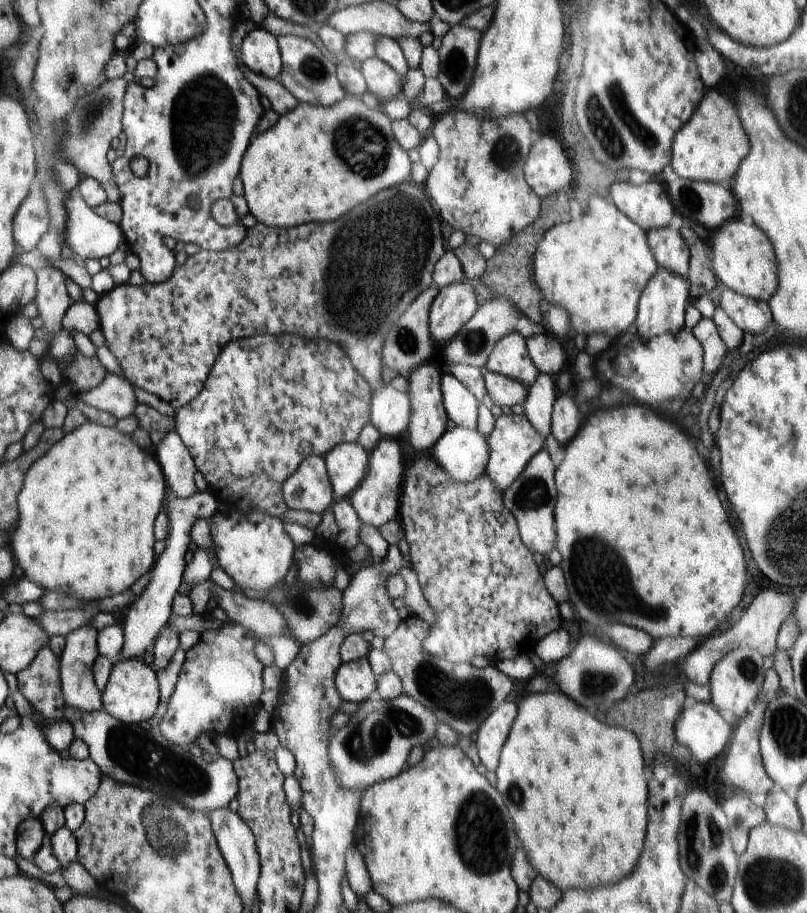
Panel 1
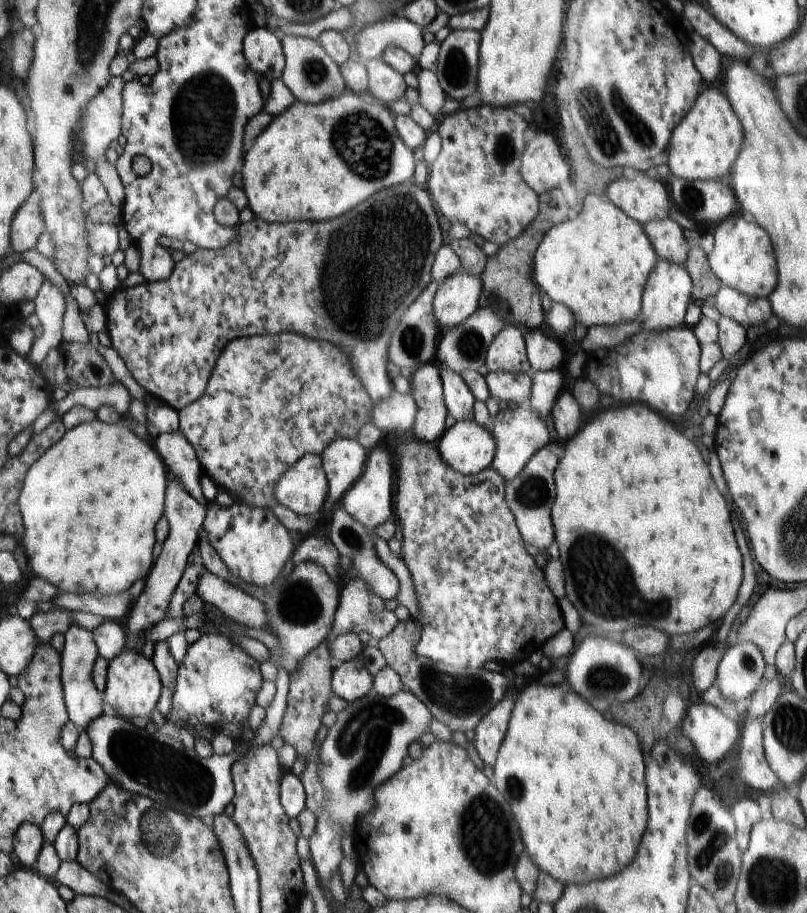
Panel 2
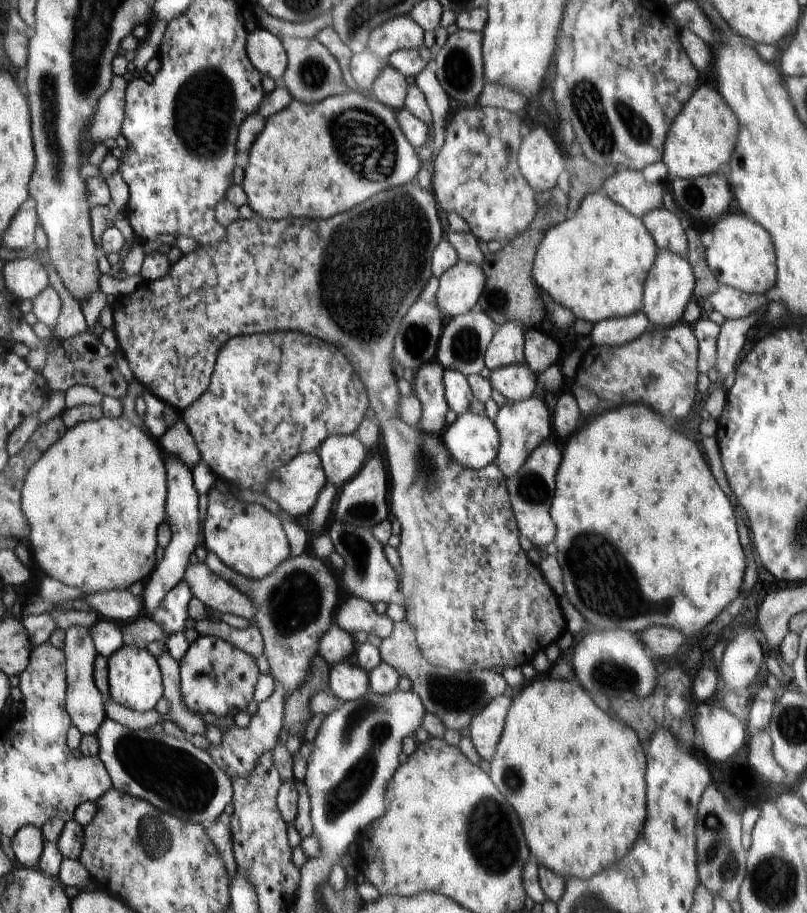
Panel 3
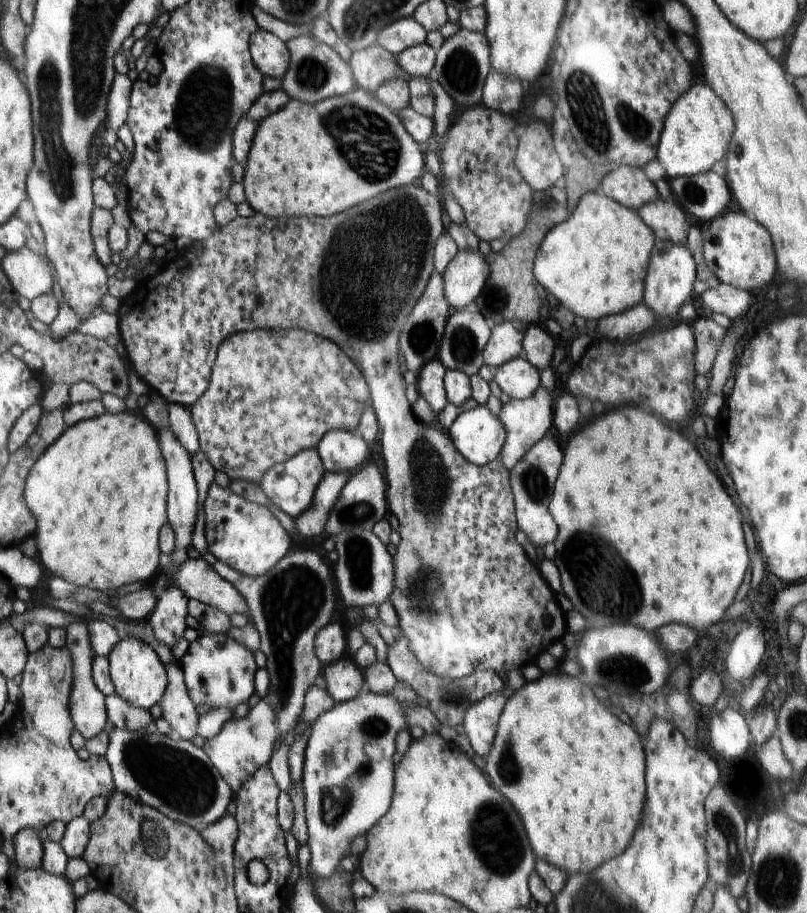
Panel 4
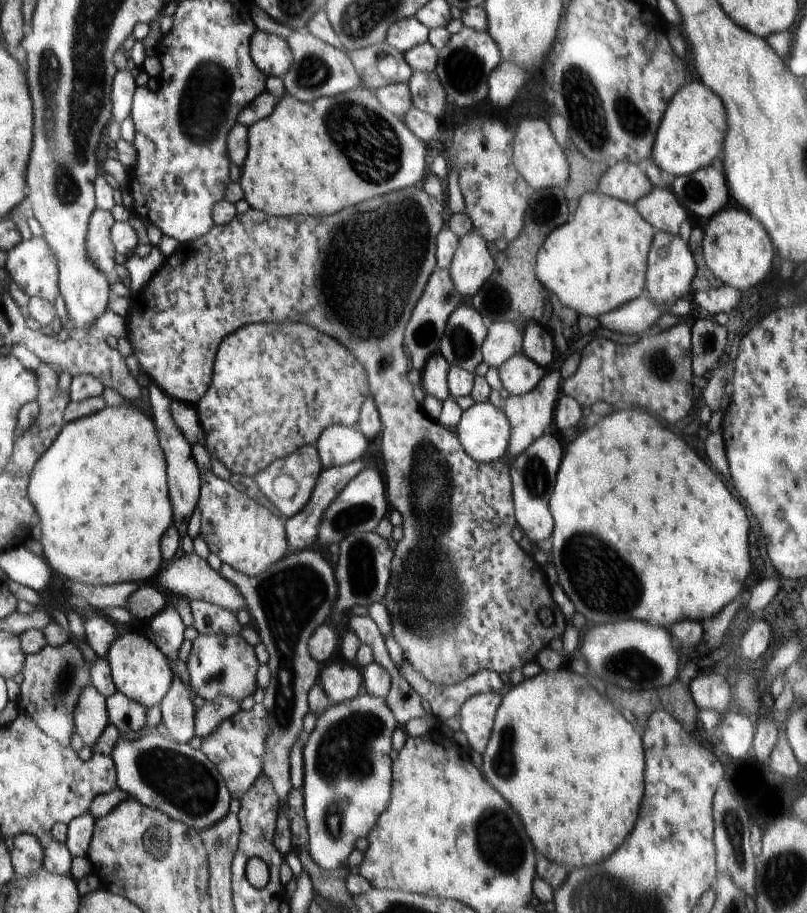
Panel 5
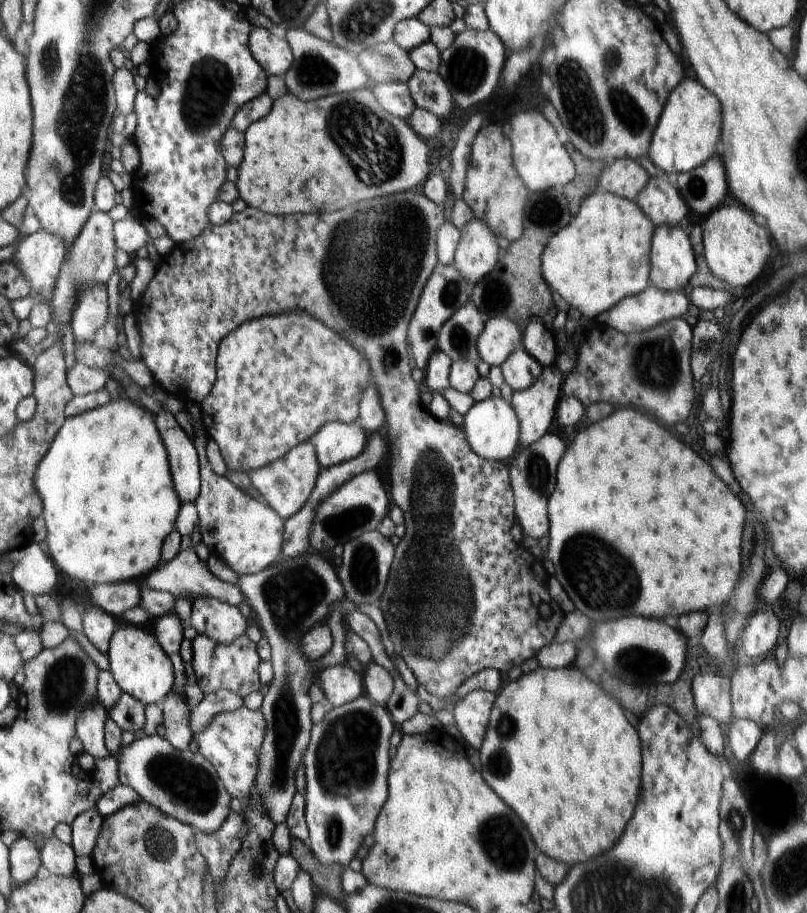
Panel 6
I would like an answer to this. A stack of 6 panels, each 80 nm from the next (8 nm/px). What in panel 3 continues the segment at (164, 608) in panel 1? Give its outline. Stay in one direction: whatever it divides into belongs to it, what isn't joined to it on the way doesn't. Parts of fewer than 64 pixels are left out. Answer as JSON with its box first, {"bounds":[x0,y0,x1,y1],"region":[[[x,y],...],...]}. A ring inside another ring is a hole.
{"bounds":[140,455,200,619],"region":[[[167,455],[169,462],[170,486],[169,498],[166,503],[166,522],[171,528],[171,539],[164,549],[162,560],[158,561],[157,570],[150,575],[150,580],[146,581],[145,589],[140,598],[143,604],[142,617],[151,619],[153,614],[162,604],[164,597],[172,590],[178,582],[183,580],[183,574],[190,562],[190,556],[194,549],[199,546],[198,534],[200,534],[200,510],[198,509],[198,493],[194,488],[192,472],[177,459]]]}

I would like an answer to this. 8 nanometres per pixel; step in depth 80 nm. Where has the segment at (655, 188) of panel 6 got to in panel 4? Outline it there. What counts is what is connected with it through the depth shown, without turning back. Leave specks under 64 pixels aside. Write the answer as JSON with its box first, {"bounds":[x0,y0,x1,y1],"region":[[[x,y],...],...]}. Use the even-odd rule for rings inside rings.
{"bounds":[637,197,686,244],"region":[[[659,197],[654,202],[650,202],[638,208],[637,213],[641,219],[655,233],[660,240],[670,240],[674,244],[684,244],[686,242],[686,232],[684,232],[684,212],[675,204],[664,202],[664,198]]]}

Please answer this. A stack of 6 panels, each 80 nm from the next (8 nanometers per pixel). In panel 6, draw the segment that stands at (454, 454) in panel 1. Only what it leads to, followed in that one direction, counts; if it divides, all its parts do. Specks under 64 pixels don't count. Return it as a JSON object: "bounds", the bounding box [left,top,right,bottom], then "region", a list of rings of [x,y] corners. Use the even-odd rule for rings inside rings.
{"bounds":[461,396,520,463],"region":[[[490,396],[486,400],[475,402],[463,416],[461,427],[478,456],[508,463],[520,450],[520,418],[512,404],[506,403],[503,398]]]}

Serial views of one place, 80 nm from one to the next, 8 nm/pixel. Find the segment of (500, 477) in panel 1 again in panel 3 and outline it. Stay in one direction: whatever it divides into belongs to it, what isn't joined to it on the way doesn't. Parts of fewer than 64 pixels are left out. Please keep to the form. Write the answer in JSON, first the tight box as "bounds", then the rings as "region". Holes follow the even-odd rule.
{"bounds":[493,392,552,477],"region":[[[538,392],[525,401],[514,402],[499,408],[496,419],[493,420],[497,431],[500,433],[501,446],[497,452],[494,463],[501,468],[507,477],[516,475],[526,464],[529,456],[538,448],[538,442],[552,434],[552,424],[550,424],[550,414],[544,406],[544,402],[538,398]]]}

